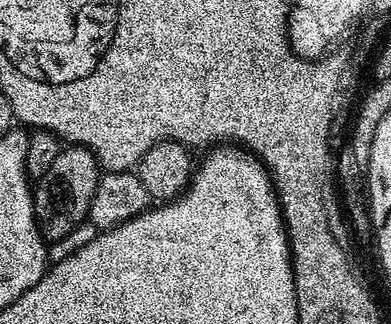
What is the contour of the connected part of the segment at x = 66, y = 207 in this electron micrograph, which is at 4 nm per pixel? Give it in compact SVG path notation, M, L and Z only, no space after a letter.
M79 146L61 147L58 158L50 165L50 170L39 177L34 188L36 219L45 241L51 242L62 238L85 223L90 210L90 198L94 198L94 190L98 186L102 169L96 162L96 156L88 148Z

